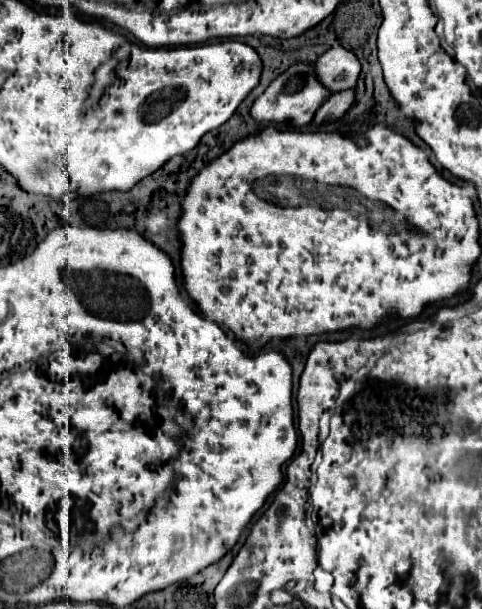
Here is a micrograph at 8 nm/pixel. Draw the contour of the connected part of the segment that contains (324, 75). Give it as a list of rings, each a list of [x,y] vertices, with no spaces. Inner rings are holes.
[[[332,46],[316,60],[316,74],[330,92],[354,88],[360,76],[360,60],[344,46]]]

